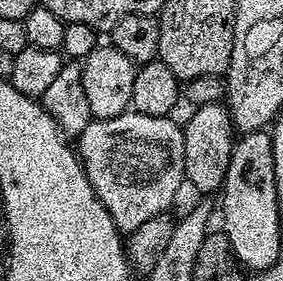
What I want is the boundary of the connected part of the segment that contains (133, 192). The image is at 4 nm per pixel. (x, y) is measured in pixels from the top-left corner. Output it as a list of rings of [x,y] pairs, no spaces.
[[[128,110],[117,114],[113,118],[101,118],[100,120],[93,118],[89,122],[89,126],[85,126],[85,130],[77,137],[77,155],[83,162],[83,169],[97,194],[97,198],[105,206],[105,210],[109,210],[113,222],[118,226],[120,233],[123,234],[129,234],[133,230],[137,230],[137,226],[141,226],[141,222],[149,222],[149,218],[164,215],[168,211],[167,207],[174,202],[179,187],[184,187],[185,184],[185,138],[180,121],[175,121],[175,118],[171,116],[150,116],[149,114]]]

